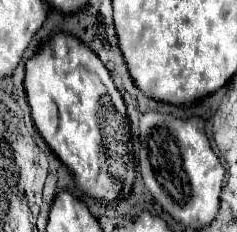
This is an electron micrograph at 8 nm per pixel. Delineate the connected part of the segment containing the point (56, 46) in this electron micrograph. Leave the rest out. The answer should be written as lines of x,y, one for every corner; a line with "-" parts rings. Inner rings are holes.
56,31
56,35
52,35
50,41
44,43
32,59
28,59
24,87
36,129
40,131
48,147
60,157
60,161
70,171
74,171
76,185
86,195
104,201
118,201
126,197
134,185
134,153
128,131
126,107
118,89
112,83
108,69
98,59
98,55
90,47
84,47
84,43
80,43
78,39
64,35
64,31

